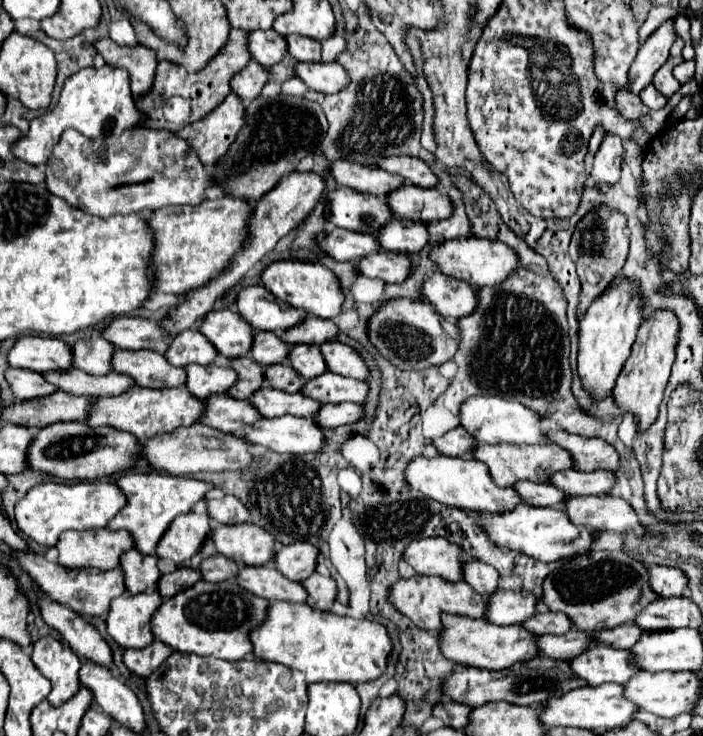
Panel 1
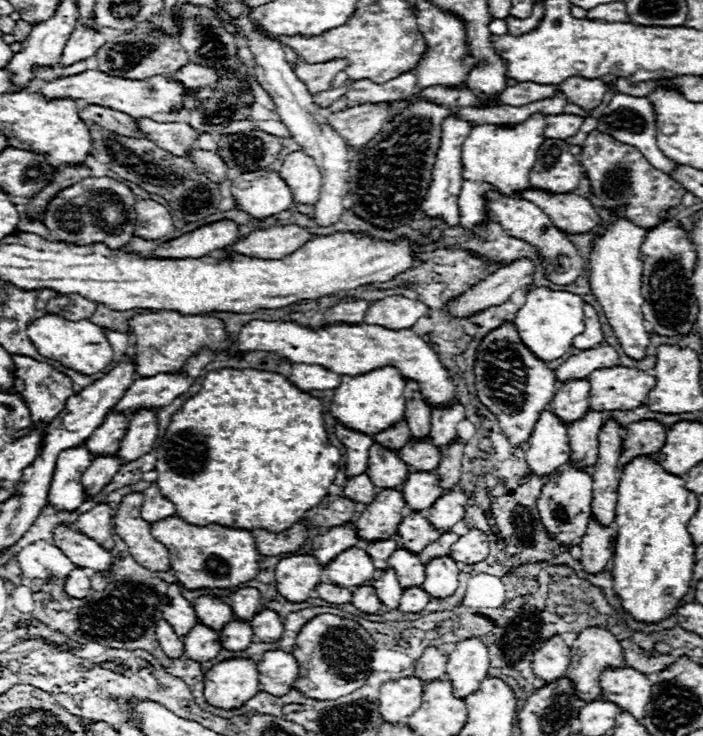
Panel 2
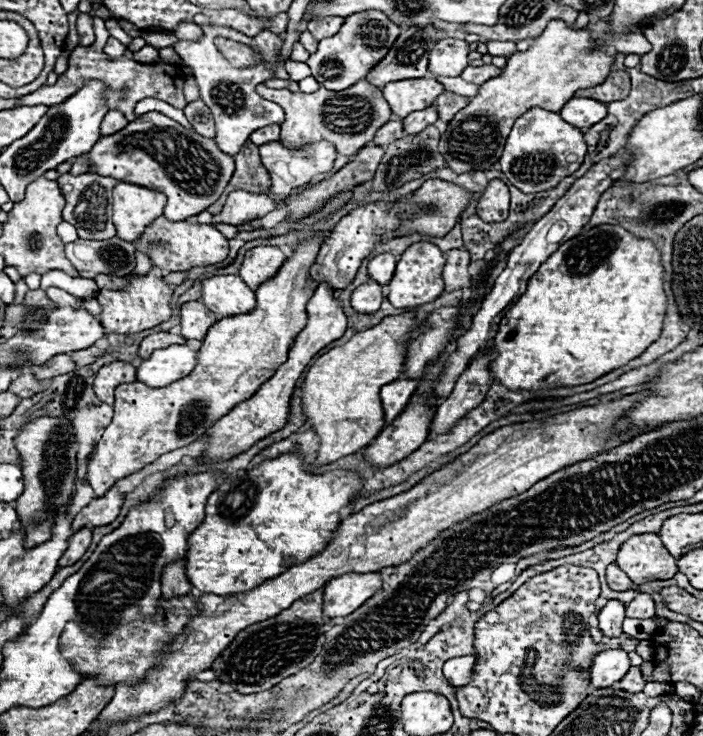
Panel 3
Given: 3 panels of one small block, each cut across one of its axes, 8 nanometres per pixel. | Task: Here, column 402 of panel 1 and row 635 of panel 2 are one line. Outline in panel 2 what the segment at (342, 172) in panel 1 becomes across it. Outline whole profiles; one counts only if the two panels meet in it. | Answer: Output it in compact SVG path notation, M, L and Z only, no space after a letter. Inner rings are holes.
M170 584L166 596L168 596L168 604L164 608L164 620L172 624L178 636L186 636L186 632L190 632L190 628L194 628L194 624L198 622L196 612L192 604L182 596L178 584Z

